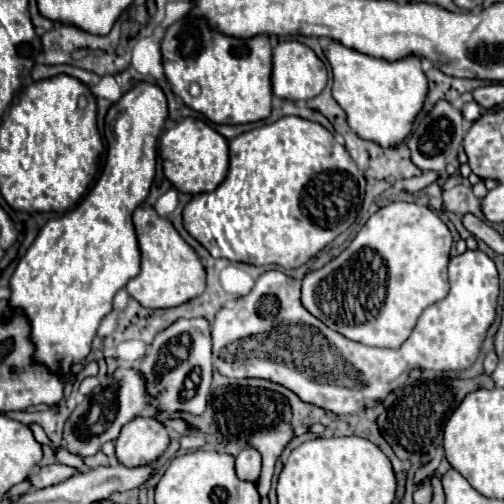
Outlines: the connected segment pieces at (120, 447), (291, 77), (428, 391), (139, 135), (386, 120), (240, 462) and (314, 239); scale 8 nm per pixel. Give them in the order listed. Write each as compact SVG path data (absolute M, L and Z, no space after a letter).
M137 416L123 426L115 440L115 456L127 466L145 466L157 460L169 446L167 428L157 418Z
M285 40L279 42L277 48L273 50L273 94L283 98L283 100L311 100L315 98L327 84L327 68L325 64L317 58L317 54L297 42L297 40Z
M485 374L473 380L459 378L439 378L439 380L417 380L411 386L405 386L403 396L399 396L389 408L377 416L377 428L393 452L407 460L411 454L433 454L443 440L443 428L461 400L479 388L495 388L493 380Z
M137 84L135 88L131 88L131 92L127 92L117 104L111 106L111 110L107 112L107 118L105 118L105 140L107 140L107 162L105 162L105 168L97 180L97 184L91 188L91 192L85 196L85 200L68 210L63 216L57 216L39 232L39 236L35 238L35 242L31 244L31 248L25 252L25 256L21 258L17 270L13 272L11 276L11 282L9 282L9 288L11 288L11 296L9 296L9 308L11 310L21 310L21 314L29 320L31 324L31 330L29 330L29 340L33 344L33 362L35 364L45 364L45 368L53 374L67 374L71 370L73 364L79 364L83 362L89 352L91 352L91 340L95 338L97 334L97 328L99 328L99 322L113 310L113 296L125 288L125 284L139 274L139 244L137 244L137 236L135 236L135 228L133 228L133 220L131 220L131 214L133 210L147 198L149 194L149 186L151 186L151 180L155 176L155 156L157 156L157 138L165 126L165 120L167 120L167 100L165 100L165 94L161 88L155 88L153 84Z
M331 42L325 48L325 56L333 70L333 98L345 110L349 128L359 138L377 142L383 148L405 142L429 92L421 60L409 56L397 62L387 62L361 54L339 42Z
M245 448L237 456L237 476L243 480L257 482L259 472L261 472L261 454L255 448Z
M283 116L279 118L277 122L273 124L265 124L265 126L259 126L255 130L249 130L245 134L239 134L237 138L229 140L229 156L231 156L231 162L229 162L229 174L227 178L213 190L213 192L205 192L205 194L199 194L195 196L183 210L183 224L187 228L187 232L197 240L201 242L209 254L213 258L227 258L231 262L245 262L245 264L253 264L253 266L281 266L281 268L299 268L303 266L307 260L311 260L319 250L323 250L327 244L331 244L341 232L345 232L353 222L355 222L355 216L357 216L357 210L359 210L359 204L363 200L363 190L365 190L365 178L363 174L359 172L359 168L355 166L355 162L351 160L349 152L345 150L345 146L337 144L333 134L323 128L321 124L317 122L311 122L311 120L305 120L305 118L299 118L299 116Z

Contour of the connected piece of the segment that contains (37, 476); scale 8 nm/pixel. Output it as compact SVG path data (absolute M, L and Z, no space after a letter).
M51 464L51 466L43 466L37 472L29 474L27 480L31 482L33 488L47 488L59 482L65 482L67 478L71 478L77 470L65 466L65 464Z

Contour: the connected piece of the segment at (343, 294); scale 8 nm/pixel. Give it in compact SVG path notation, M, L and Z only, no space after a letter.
M391 202L365 222L337 258L303 278L301 302L315 318L349 340L399 348L421 312L447 296L451 244L447 224L433 210L413 202Z

